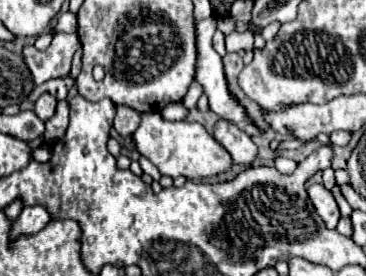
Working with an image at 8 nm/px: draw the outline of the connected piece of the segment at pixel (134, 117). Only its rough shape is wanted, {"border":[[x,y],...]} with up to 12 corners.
{"border":[[116,107],[114,129],[130,137],[140,125],[140,113]]}

